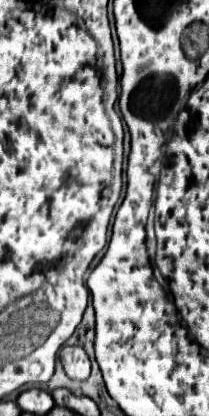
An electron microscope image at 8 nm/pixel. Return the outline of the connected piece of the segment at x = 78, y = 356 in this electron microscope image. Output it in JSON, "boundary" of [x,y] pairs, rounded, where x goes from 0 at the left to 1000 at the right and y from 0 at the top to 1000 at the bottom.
{"boundary":[[[306,832],[287,841],[287,870],[344,913],[411,913],[431,904],[431,865],[373,832]]]}

